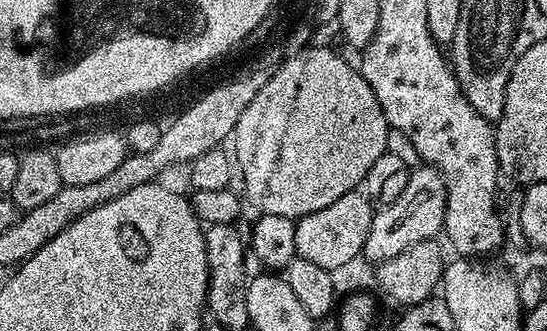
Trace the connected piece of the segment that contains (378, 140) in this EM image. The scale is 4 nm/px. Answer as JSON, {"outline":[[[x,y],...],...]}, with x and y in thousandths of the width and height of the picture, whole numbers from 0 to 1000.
{"outline":[[[563,139],[541,169],[525,169],[519,178],[519,193],[510,208],[505,202],[497,215],[494,248],[477,260],[470,296],[463,296],[463,308],[455,308],[455,320],[448,320],[448,344],[441,344],[426,402],[426,426],[430,423],[426,483],[433,498],[433,520],[441,544],[444,532],[444,568],[452,577],[452,586],[448,583],[450,601],[459,601],[473,625],[472,637],[479,647],[514,647],[516,653],[545,659],[572,647],[580,634],[594,634],[594,622],[616,610],[616,598],[651,577],[675,526],[675,502],[682,502],[682,489],[689,489],[689,477],[697,477],[697,465],[707,456],[707,402],[711,396],[707,360],[675,260],[675,248],[667,248],[662,215],[651,196],[647,205],[638,184],[625,181],[616,160],[603,157],[598,145],[576,142]]]}

